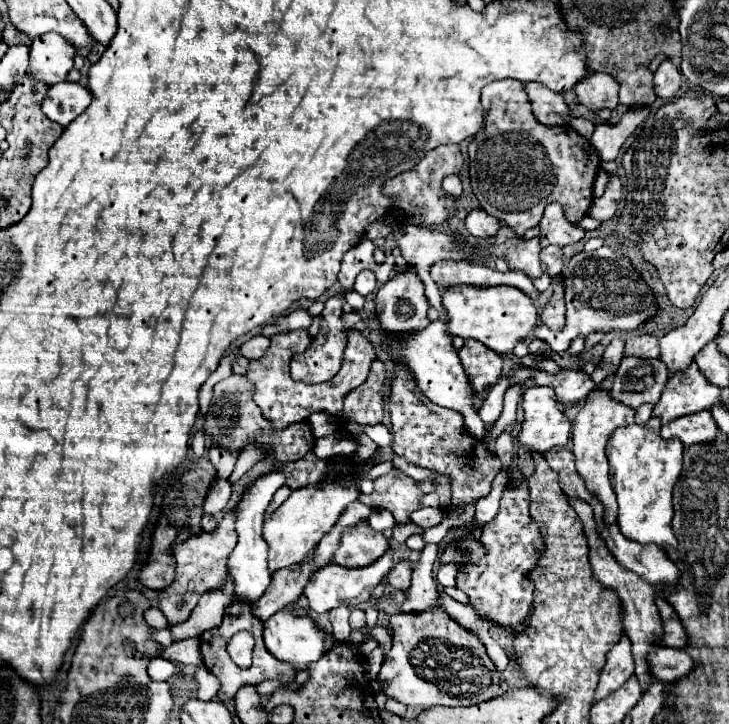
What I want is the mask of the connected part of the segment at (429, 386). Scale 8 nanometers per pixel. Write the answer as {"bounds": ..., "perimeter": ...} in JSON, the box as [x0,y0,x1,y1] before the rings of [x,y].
{"bounds":[370,315,484,441],"perimeter":[[[378,315],[372,319],[374,327],[370,331],[370,341],[378,345],[394,365],[404,365],[412,375],[418,385],[418,391],[424,393],[432,403],[454,409],[464,415],[464,427],[466,431],[476,437],[478,441],[484,439],[484,423],[478,417],[478,413],[472,407],[472,387],[470,381],[460,365],[458,353],[452,347],[452,339],[446,335],[446,327],[440,321],[432,321],[426,329],[422,331],[410,331],[410,333],[388,333],[386,329],[380,327]]]}

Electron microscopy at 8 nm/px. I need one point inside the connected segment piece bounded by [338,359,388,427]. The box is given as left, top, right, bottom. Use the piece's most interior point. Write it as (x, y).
(365, 405)

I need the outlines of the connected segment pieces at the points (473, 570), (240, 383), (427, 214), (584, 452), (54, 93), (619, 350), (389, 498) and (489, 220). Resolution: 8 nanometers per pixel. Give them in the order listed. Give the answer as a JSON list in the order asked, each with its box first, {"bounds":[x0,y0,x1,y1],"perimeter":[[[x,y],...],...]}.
[{"bounds":[456,483,544,631],"perimeter":[[[518,483],[514,491],[504,491],[500,499],[500,513],[484,525],[482,543],[486,547],[486,557],[480,559],[474,567],[464,567],[456,575],[456,585],[468,593],[470,603],[486,619],[492,619],[500,625],[510,627],[512,631],[520,629],[528,621],[532,609],[532,591],[534,585],[528,579],[530,571],[536,567],[536,561],[544,549],[538,525],[528,515],[528,489],[526,483]]]},{"bounds":[204,375,314,465],"perimeter":[[[230,375],[228,379],[214,385],[214,399],[210,405],[210,413],[204,415],[204,433],[210,443],[222,445],[232,455],[240,455],[244,447],[258,445],[266,449],[264,461],[286,465],[302,459],[314,447],[314,435],[308,421],[292,423],[284,429],[274,429],[272,423],[262,415],[260,407],[254,403],[254,387],[244,375]]]},{"bounds":[384,145,462,225],"perimeter":[[[440,145],[434,151],[426,153],[426,157],[410,171],[386,181],[384,193],[392,193],[396,197],[396,209],[404,211],[402,223],[412,223],[412,225],[434,225],[442,223],[446,217],[454,215],[456,203],[454,197],[444,197],[442,191],[442,179],[450,173],[460,173],[462,167],[462,153],[458,145]]]},{"bounds":[572,389,634,525],"perimeter":[[[598,389],[592,391],[588,395],[586,405],[580,409],[580,413],[574,419],[574,429],[572,429],[572,443],[574,443],[574,457],[576,457],[576,469],[578,475],[582,477],[586,489],[602,503],[604,507],[604,515],[602,521],[604,525],[614,525],[616,523],[616,495],[612,493],[610,487],[610,477],[608,477],[608,459],[606,459],[606,443],[610,439],[610,435],[614,433],[614,429],[618,427],[626,427],[634,423],[634,411],[628,409],[626,405],[620,405],[616,401],[612,401],[612,397],[608,397],[606,389]]]},{"bounds":[42,81,92,127],"perimeter":[[[62,81],[48,87],[48,95],[42,101],[42,113],[66,127],[90,105],[90,99],[92,93],[84,85]]]},{"bounds":[596,337,624,367],"perimeter":[[[616,337],[604,351],[601,361],[596,361],[596,367],[604,367],[604,363],[619,365],[624,352],[624,342],[621,338]]]},{"bounds":[360,469,424,523],"perimeter":[[[392,469],[388,475],[382,475],[374,481],[374,491],[370,495],[360,495],[364,505],[374,509],[388,509],[396,523],[408,523],[410,513],[420,509],[424,493],[420,491],[418,483],[408,477],[402,469]]]},{"bounds":[466,209,500,239],"perimeter":[[[474,209],[466,217],[466,229],[478,239],[488,239],[488,237],[494,237],[498,233],[500,221],[492,215],[488,215],[484,209]]]}]

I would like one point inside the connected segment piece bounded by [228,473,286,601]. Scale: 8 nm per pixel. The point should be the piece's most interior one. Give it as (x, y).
(248, 563)

